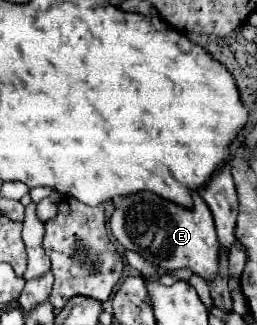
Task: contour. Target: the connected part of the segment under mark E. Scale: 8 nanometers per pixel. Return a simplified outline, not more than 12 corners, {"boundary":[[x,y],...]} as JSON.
{"boundary":[[200,195],[116,201],[110,229],[160,269],[218,275],[220,243]]}

